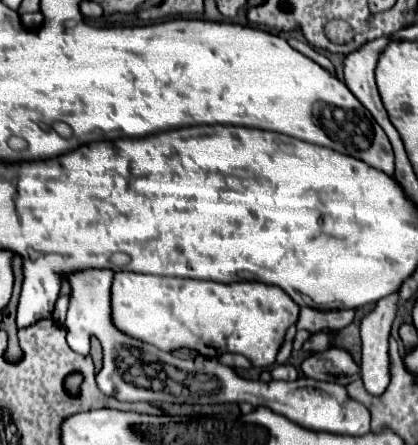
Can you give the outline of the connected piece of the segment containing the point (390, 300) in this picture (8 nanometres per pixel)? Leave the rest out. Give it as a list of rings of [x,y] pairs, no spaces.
[[[391,294],[377,302],[375,310],[367,314],[361,322],[363,358],[361,358],[361,378],[365,390],[371,396],[381,396],[389,386],[389,356],[387,338],[391,322],[395,318],[395,302],[399,294]]]

